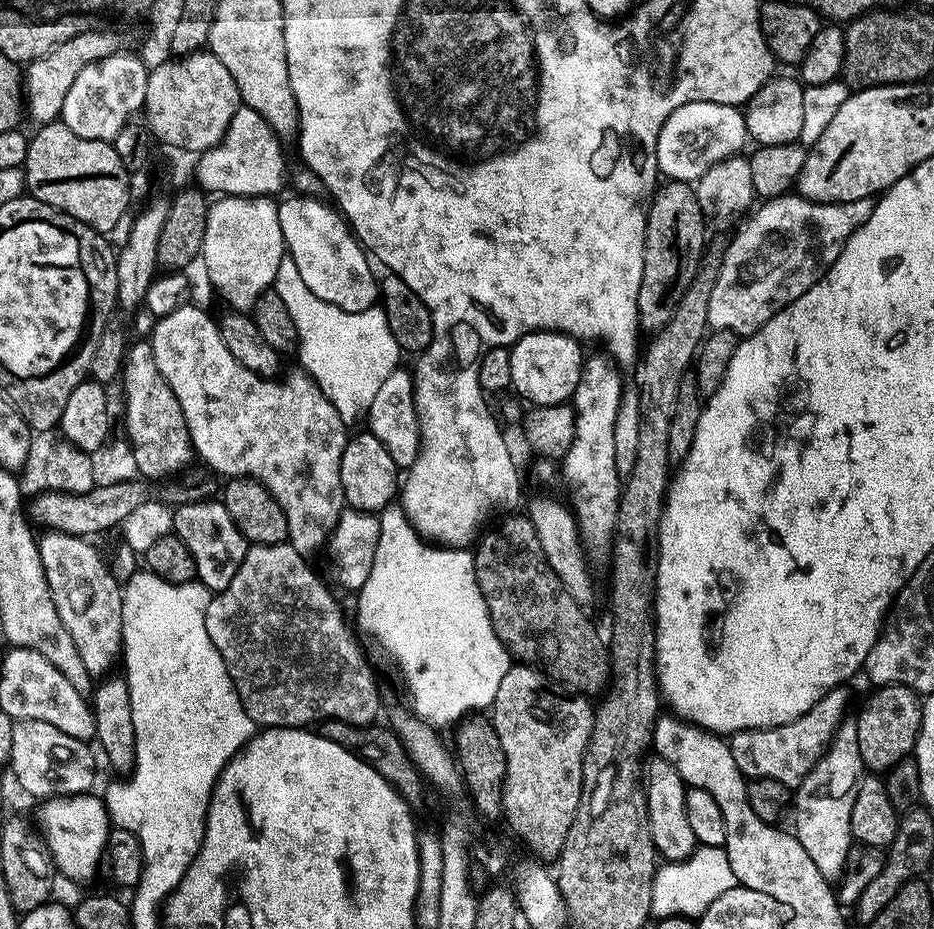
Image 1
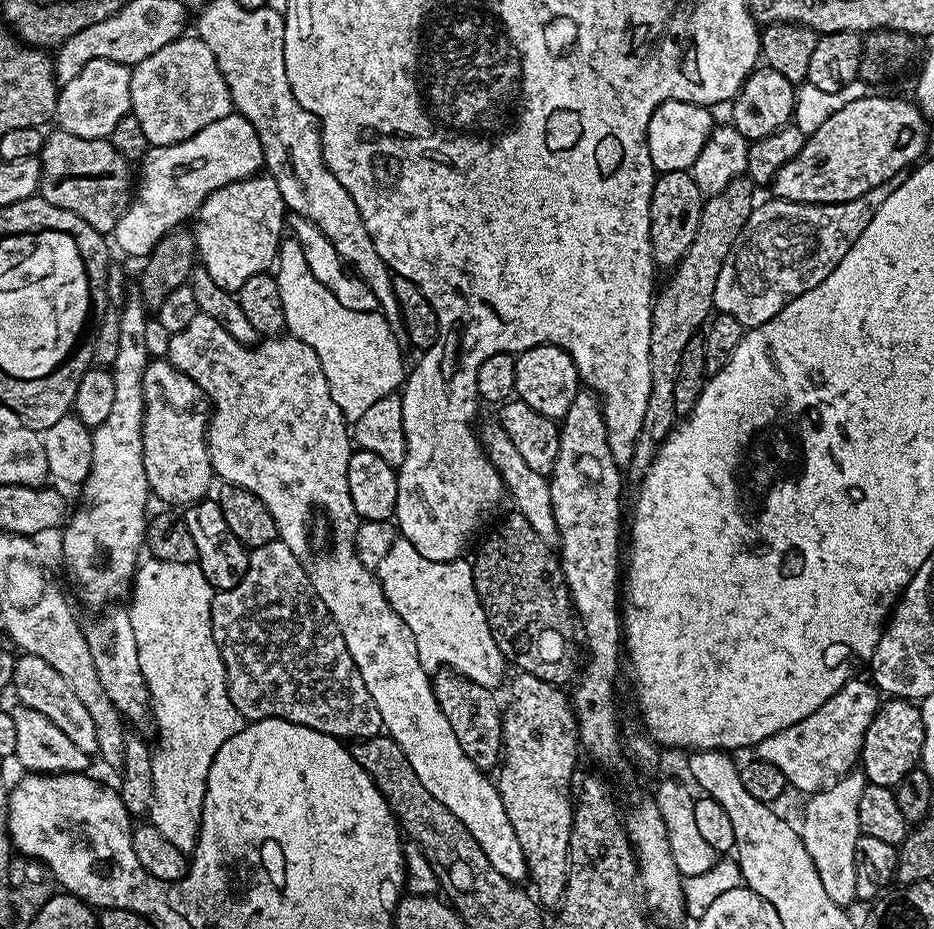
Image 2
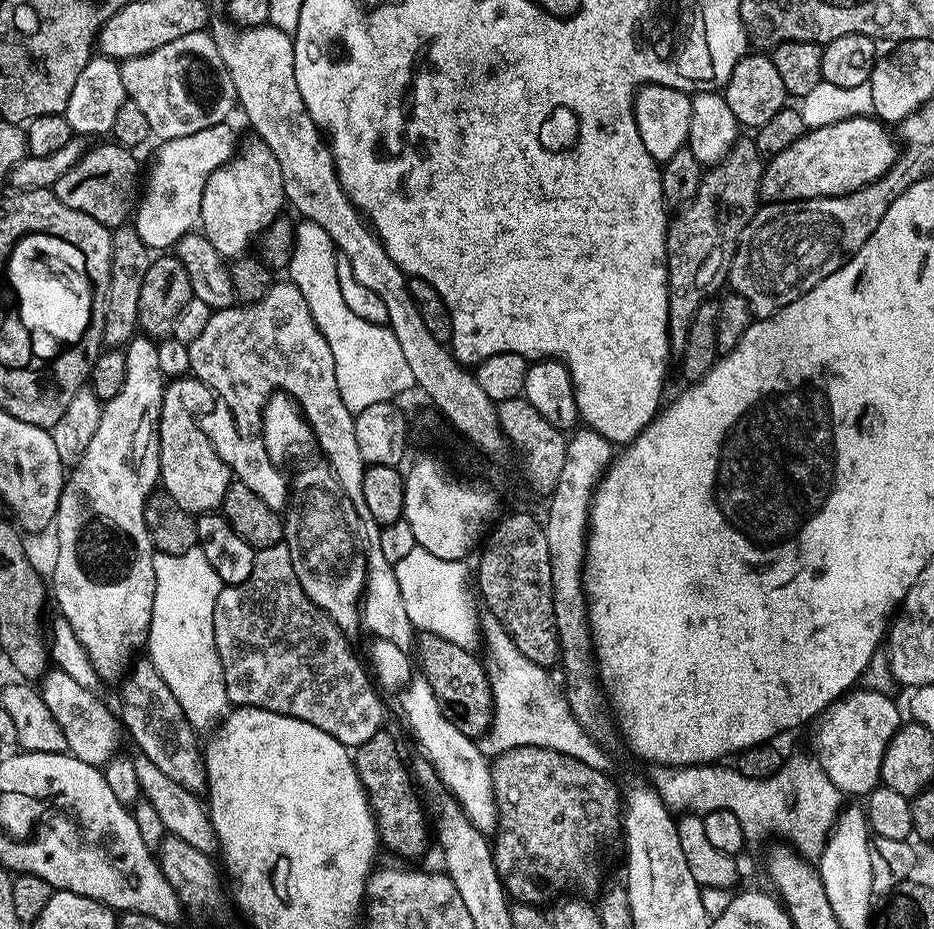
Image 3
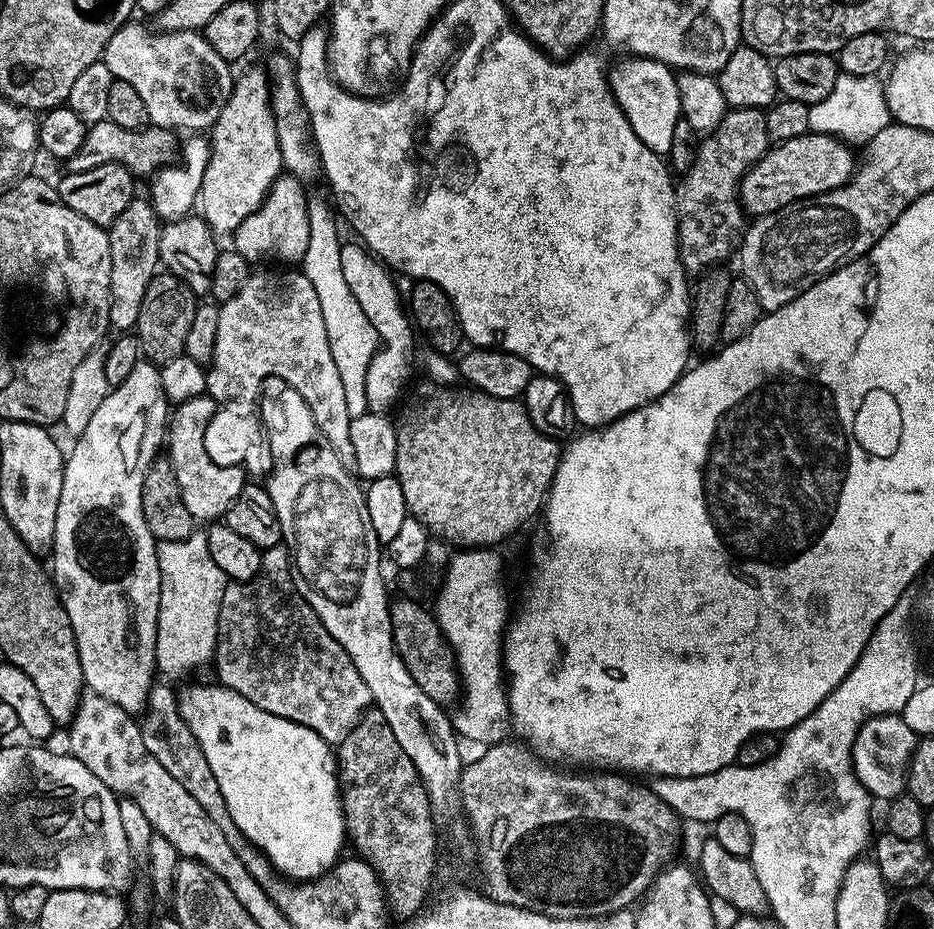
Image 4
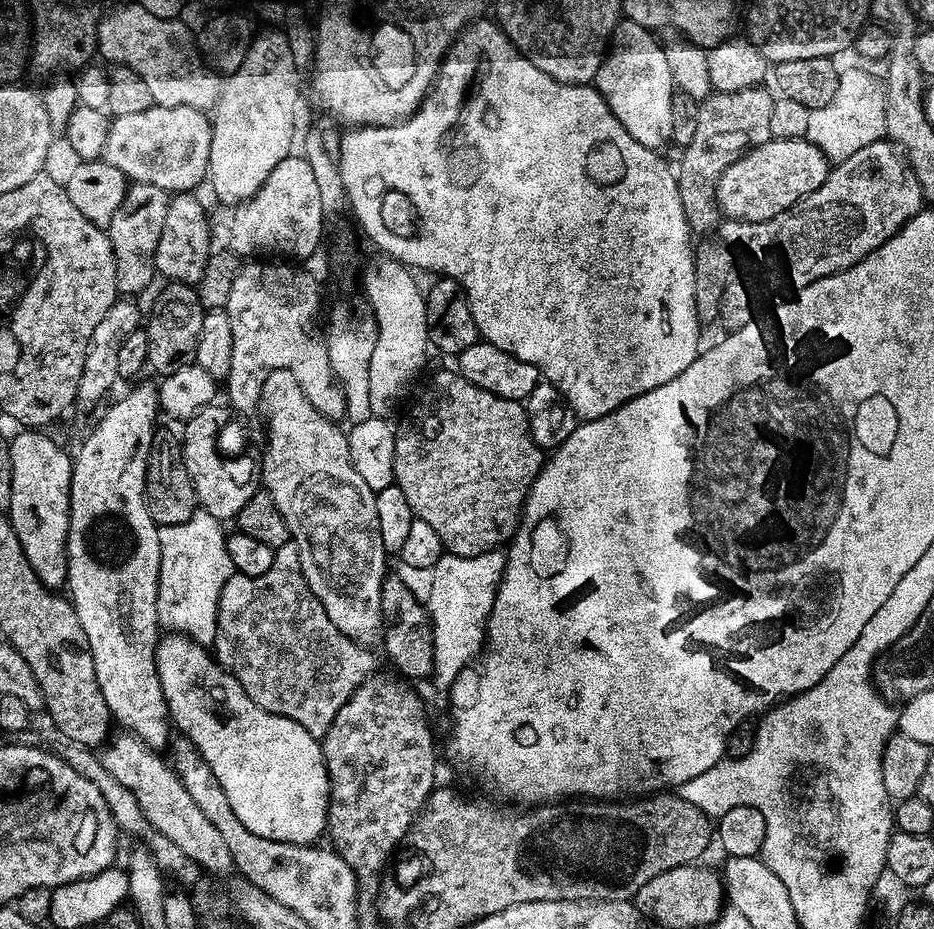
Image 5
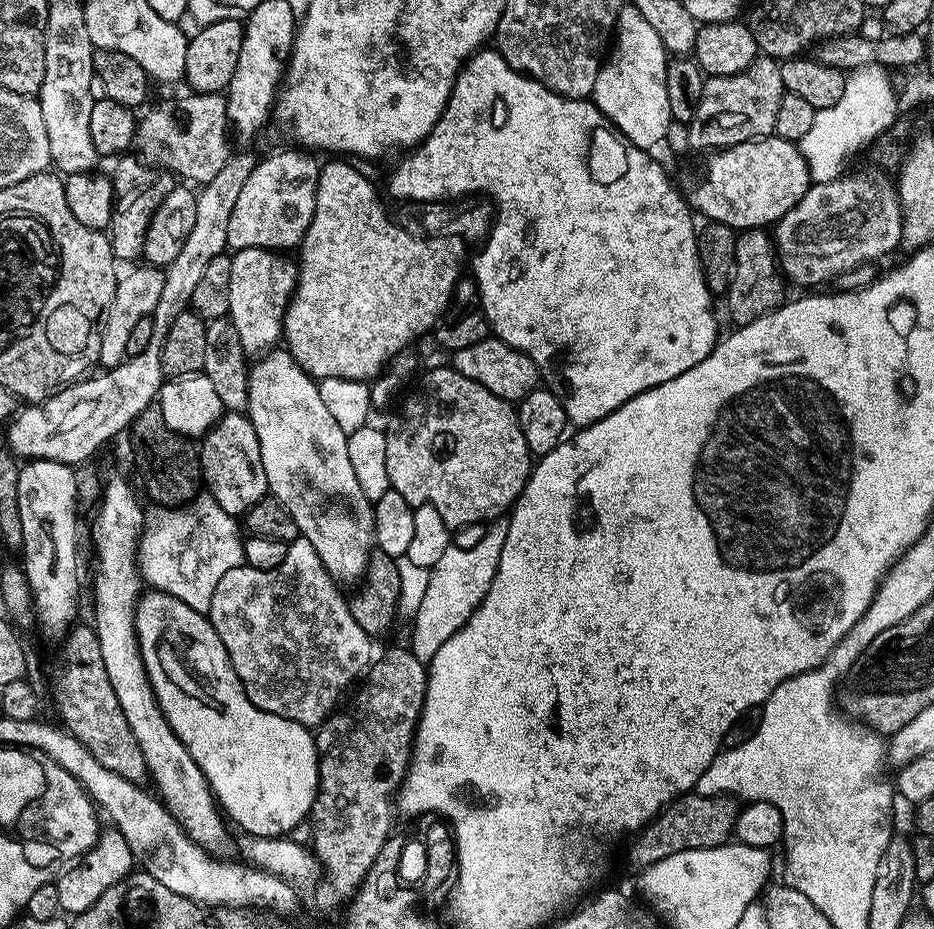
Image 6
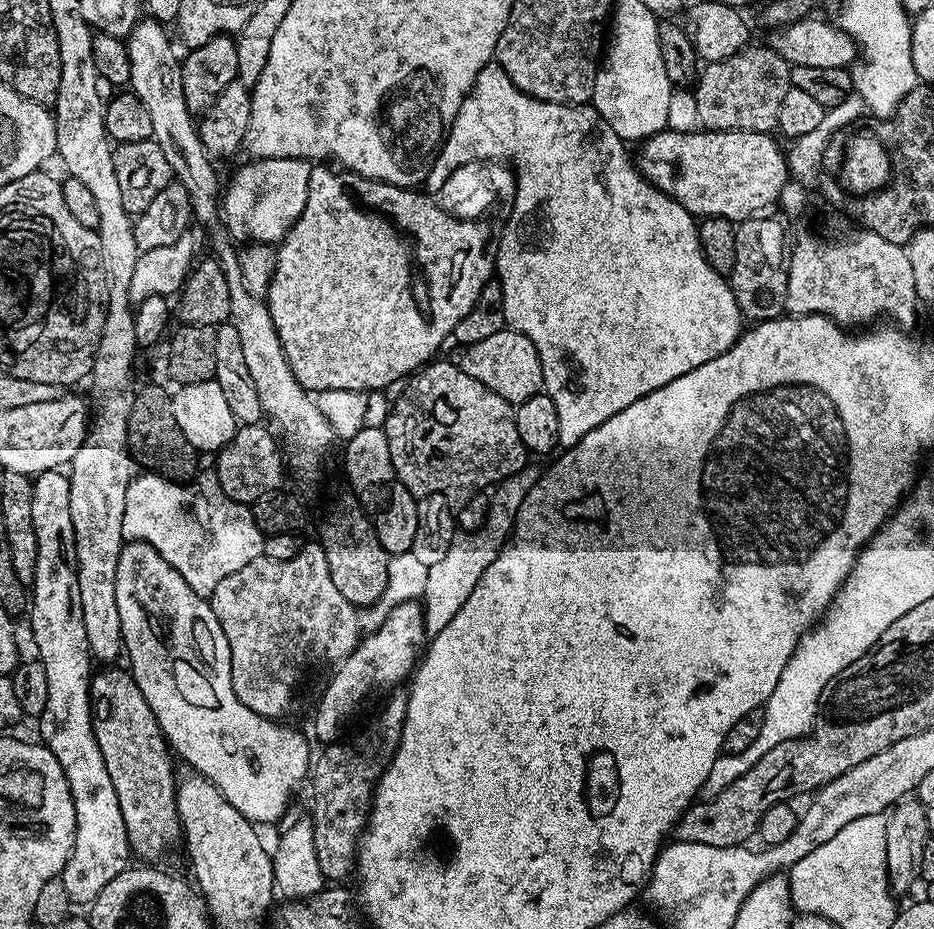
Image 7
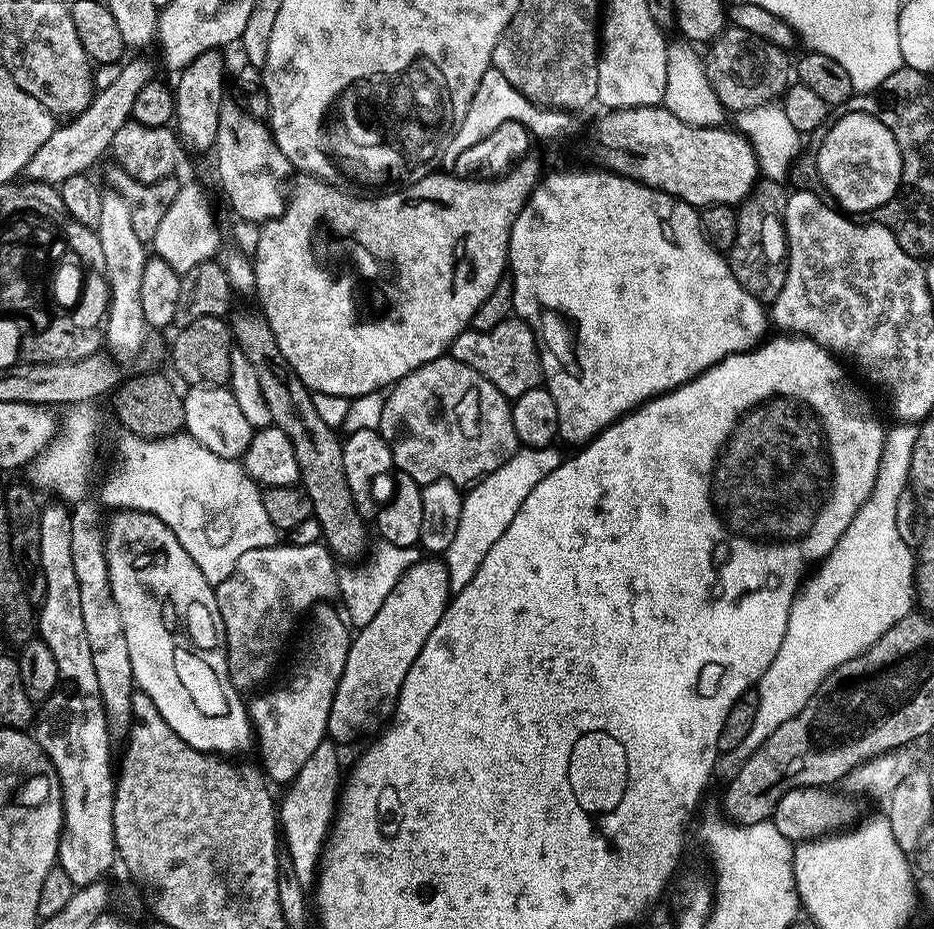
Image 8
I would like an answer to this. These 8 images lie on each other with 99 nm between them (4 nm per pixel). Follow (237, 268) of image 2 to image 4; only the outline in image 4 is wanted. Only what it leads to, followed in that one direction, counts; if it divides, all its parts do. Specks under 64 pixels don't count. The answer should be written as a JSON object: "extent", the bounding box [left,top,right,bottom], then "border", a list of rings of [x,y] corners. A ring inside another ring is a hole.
{"extent":[198,67,283,234],"border":[[[263,67],[260,68],[252,68],[235,79],[231,96],[210,130],[211,156],[203,172],[203,186],[198,198],[201,215],[218,234],[234,233],[246,218],[257,212],[283,171],[276,120],[272,112],[271,81],[267,71]]]}

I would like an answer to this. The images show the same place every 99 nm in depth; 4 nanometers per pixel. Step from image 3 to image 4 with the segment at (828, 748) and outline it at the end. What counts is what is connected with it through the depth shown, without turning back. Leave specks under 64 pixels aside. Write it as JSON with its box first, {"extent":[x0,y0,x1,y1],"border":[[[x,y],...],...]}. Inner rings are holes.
{"extent":[852,715,917,802],"border":[[[903,715],[873,716],[864,721],[852,744],[852,766],[869,797],[892,802],[905,795],[909,762],[917,741],[917,729],[906,726]]]}

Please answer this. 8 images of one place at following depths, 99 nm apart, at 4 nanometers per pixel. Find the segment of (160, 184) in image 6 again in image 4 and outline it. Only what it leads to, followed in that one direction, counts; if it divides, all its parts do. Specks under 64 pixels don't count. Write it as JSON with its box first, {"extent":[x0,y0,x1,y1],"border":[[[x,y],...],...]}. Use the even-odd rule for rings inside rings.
{"extent":[108,197,161,334],"border":[[[133,197],[118,218],[108,228],[111,258],[111,296],[108,323],[120,334],[128,334],[138,322],[146,286],[152,281],[160,266],[159,238],[161,223],[149,199]]]}

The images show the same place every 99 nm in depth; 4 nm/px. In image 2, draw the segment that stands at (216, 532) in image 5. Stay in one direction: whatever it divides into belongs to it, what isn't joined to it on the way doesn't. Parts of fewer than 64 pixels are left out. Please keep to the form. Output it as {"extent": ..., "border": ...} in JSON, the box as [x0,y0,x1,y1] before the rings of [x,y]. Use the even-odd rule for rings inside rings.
{"extent":[126,559,246,845],"border":[[[145,559],[137,567],[131,589],[132,609],[126,614],[134,626],[138,642],[138,662],[148,683],[150,716],[160,731],[160,749],[152,752],[153,796],[147,815],[150,822],[170,842],[195,845],[206,816],[208,775],[214,754],[246,721],[228,697],[228,675],[212,633],[212,598],[214,589],[199,563]]]}

